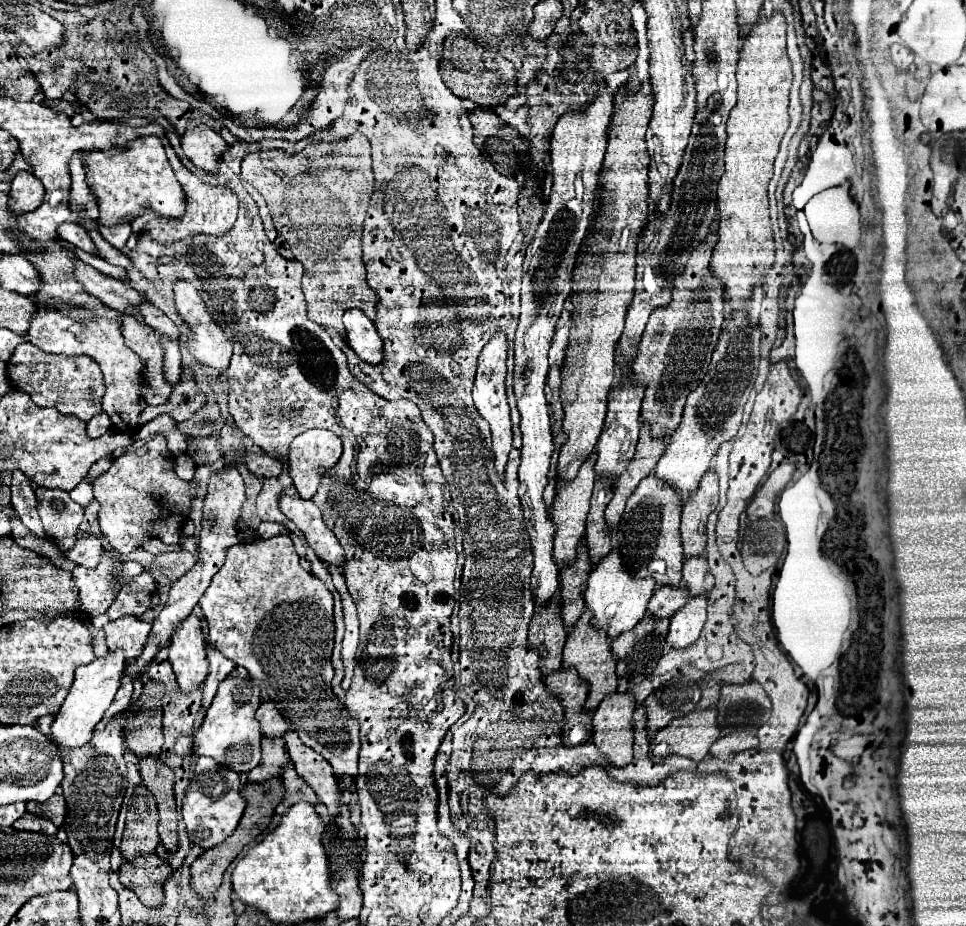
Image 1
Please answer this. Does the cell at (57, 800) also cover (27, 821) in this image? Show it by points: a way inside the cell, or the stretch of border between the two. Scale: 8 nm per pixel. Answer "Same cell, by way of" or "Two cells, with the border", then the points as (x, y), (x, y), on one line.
Two cells, with the border (26, 811), (36, 814), (37, 816), (46, 818), (47, 820), (53, 822), (55, 826), (58, 827)

